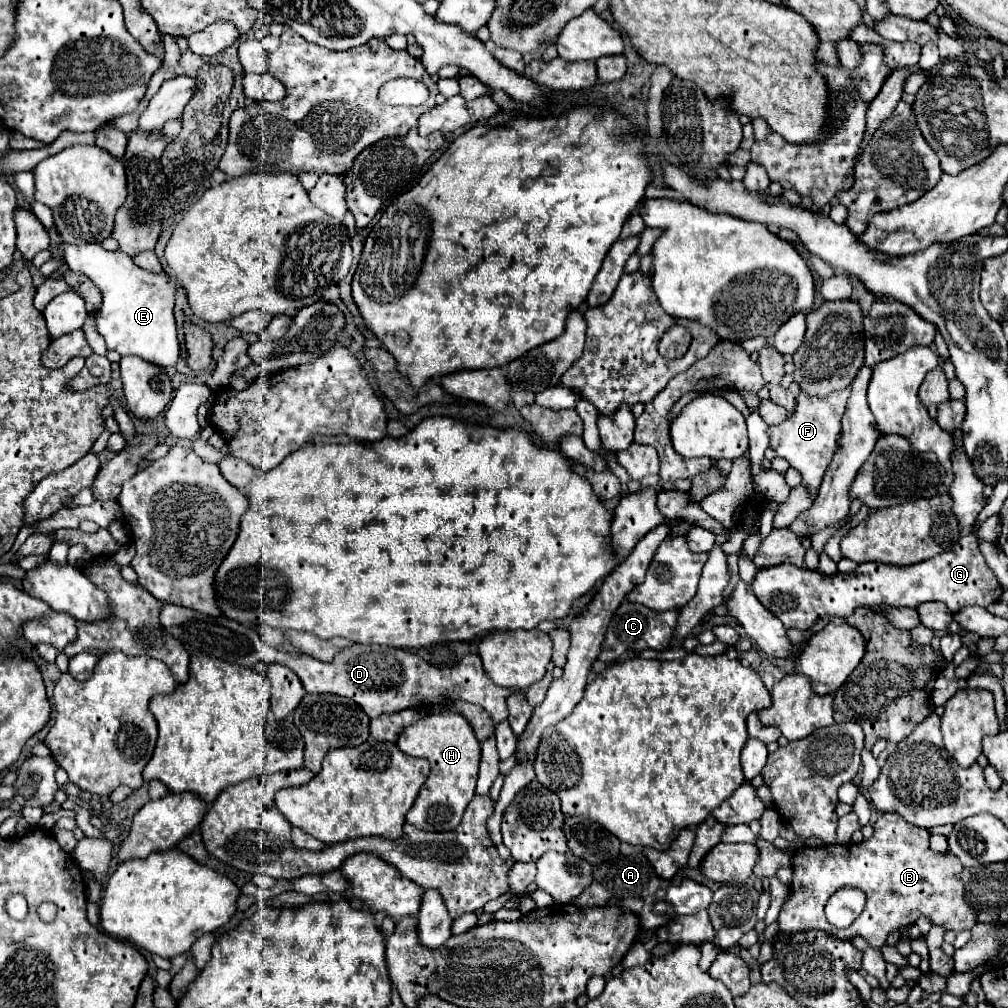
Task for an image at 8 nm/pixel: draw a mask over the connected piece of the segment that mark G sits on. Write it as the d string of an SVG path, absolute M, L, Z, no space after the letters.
M969 533L961 537L947 553L921 561L919 565L897 567L869 561L857 565L857 569L847 575L823 575L819 571L803 569L793 563L767 567L757 573L753 581L753 593L775 617L783 621L783 625L787 625L787 629L809 629L825 615L847 619L857 607L871 607L875 611L881 605L915 609L925 601L943 601L953 613L961 611L967 605L987 607L999 601L1003 589L979 551L979 539Z

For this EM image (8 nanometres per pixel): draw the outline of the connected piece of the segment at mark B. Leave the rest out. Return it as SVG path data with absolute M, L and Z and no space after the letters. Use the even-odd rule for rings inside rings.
M881 813L873 827L873 837L861 843L803 846L794 852L791 895L779 913L779 931L795 933L821 929L837 939L853 939L861 935L871 947L881 949L891 931L913 925L921 915L931 919L933 925L941 925L945 931L961 933L965 929L973 929L977 923L977 911L965 897L961 861L949 851L931 851L929 831L903 821L897 813ZM845 885L855 885L865 891L867 905L853 925L837 929L827 923L823 907L827 899Z

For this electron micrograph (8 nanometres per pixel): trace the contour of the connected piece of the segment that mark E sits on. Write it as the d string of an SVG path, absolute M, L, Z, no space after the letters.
M87 243L81 247L63 245L65 263L71 271L83 273L95 281L103 293L103 305L95 313L97 329L103 335L107 349L119 355L137 355L145 361L175 371L179 359L179 339L175 331L175 281L165 273L151 273L133 263L133 259L121 251L105 251L101 245Z

